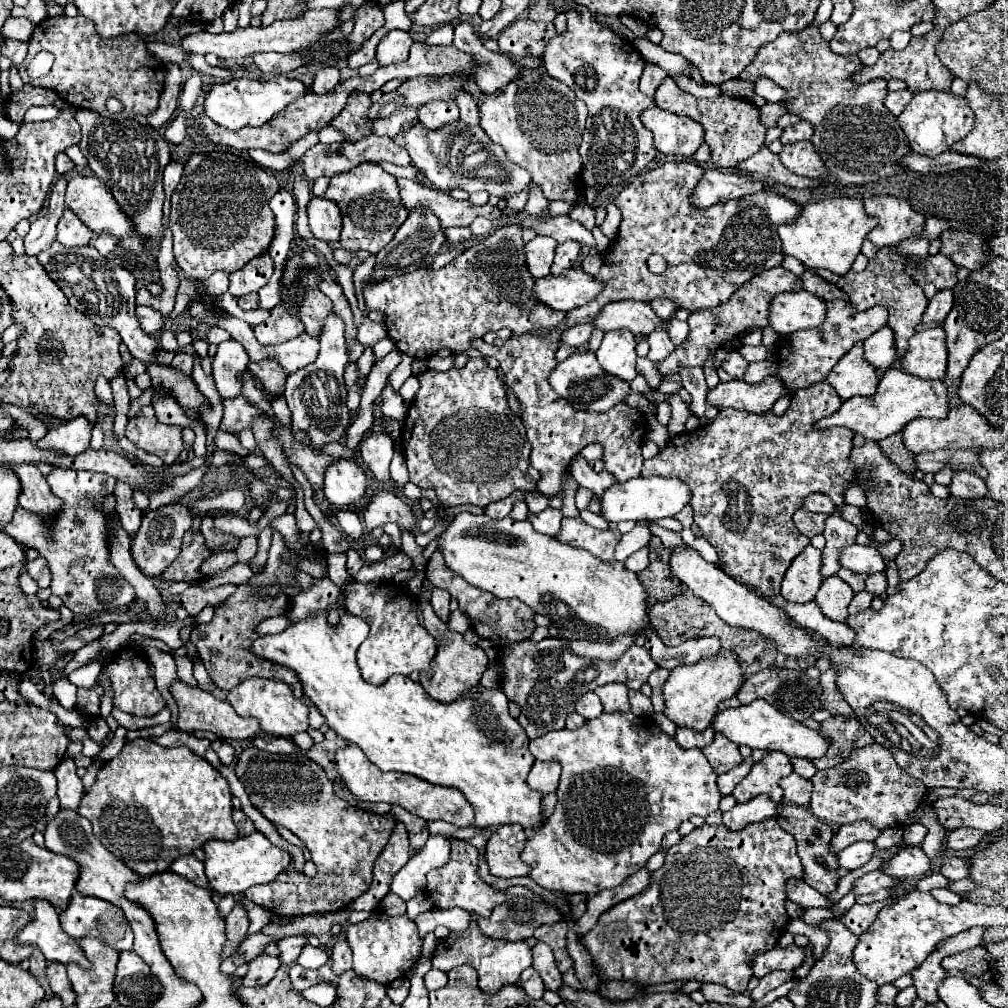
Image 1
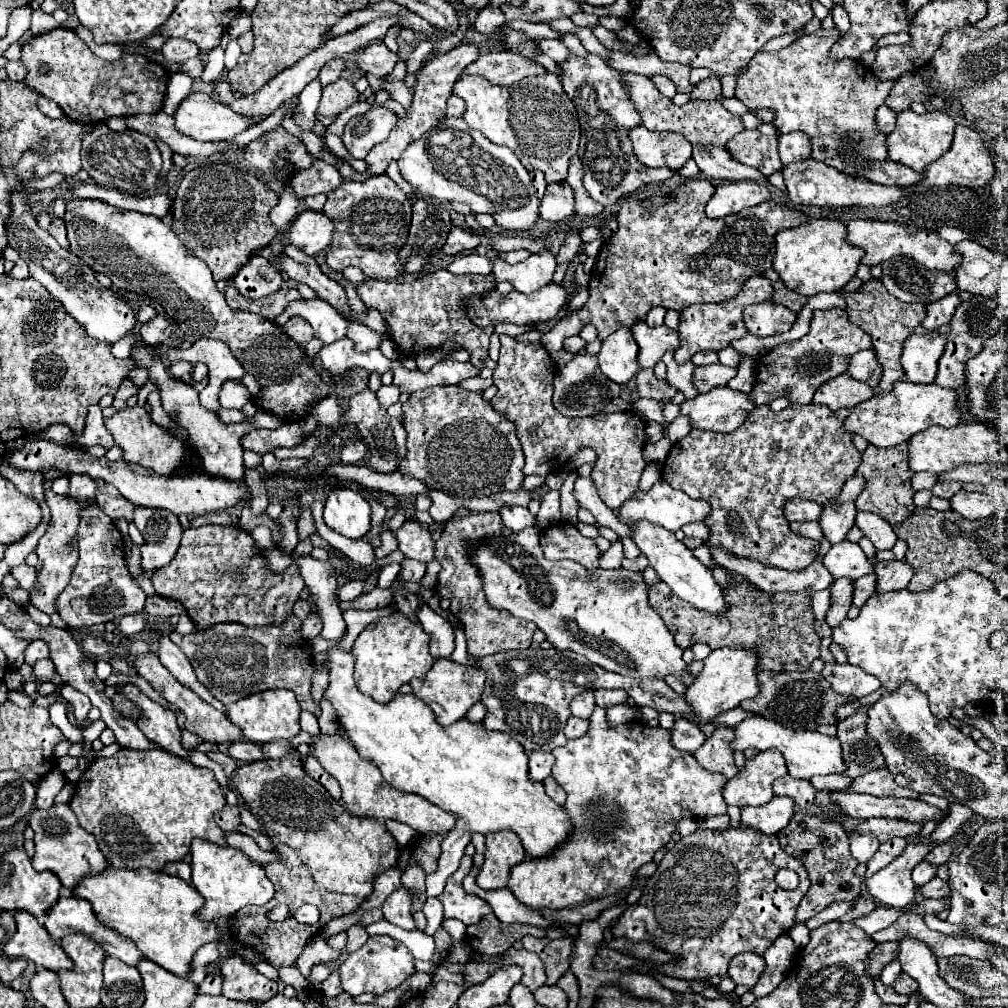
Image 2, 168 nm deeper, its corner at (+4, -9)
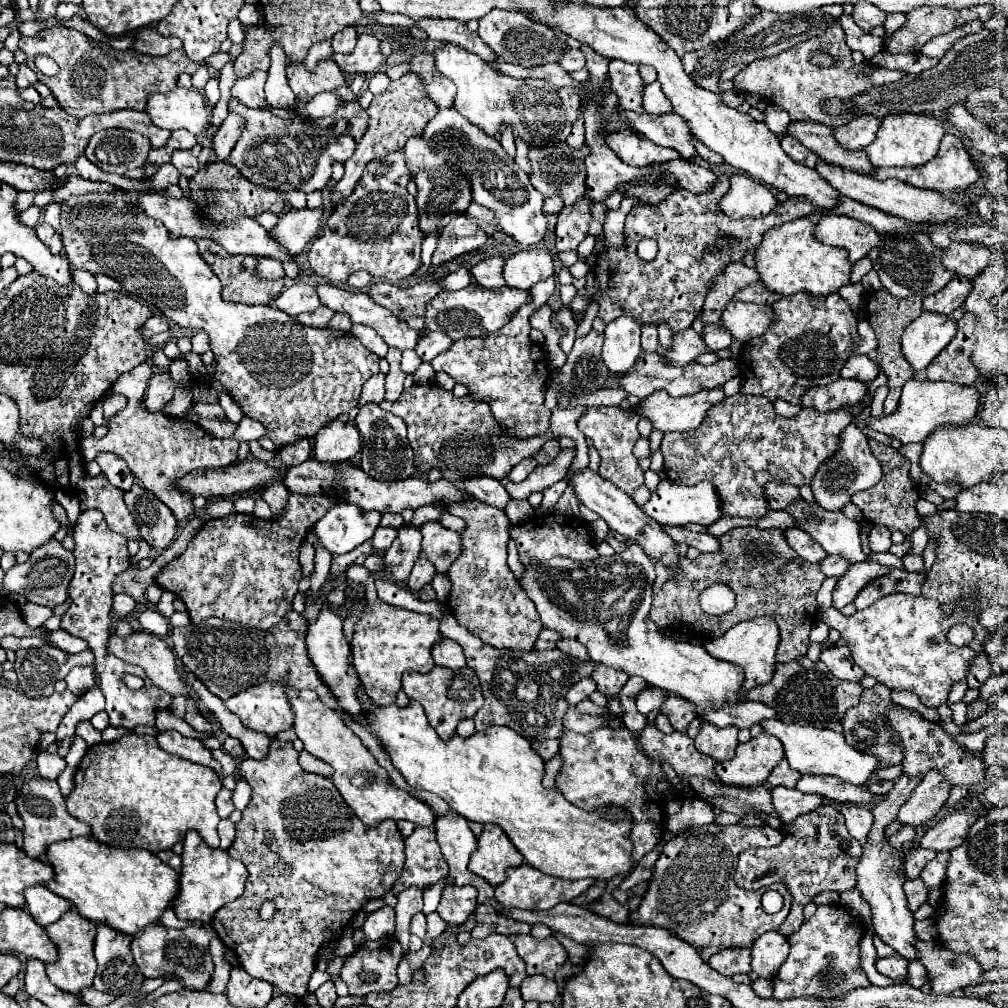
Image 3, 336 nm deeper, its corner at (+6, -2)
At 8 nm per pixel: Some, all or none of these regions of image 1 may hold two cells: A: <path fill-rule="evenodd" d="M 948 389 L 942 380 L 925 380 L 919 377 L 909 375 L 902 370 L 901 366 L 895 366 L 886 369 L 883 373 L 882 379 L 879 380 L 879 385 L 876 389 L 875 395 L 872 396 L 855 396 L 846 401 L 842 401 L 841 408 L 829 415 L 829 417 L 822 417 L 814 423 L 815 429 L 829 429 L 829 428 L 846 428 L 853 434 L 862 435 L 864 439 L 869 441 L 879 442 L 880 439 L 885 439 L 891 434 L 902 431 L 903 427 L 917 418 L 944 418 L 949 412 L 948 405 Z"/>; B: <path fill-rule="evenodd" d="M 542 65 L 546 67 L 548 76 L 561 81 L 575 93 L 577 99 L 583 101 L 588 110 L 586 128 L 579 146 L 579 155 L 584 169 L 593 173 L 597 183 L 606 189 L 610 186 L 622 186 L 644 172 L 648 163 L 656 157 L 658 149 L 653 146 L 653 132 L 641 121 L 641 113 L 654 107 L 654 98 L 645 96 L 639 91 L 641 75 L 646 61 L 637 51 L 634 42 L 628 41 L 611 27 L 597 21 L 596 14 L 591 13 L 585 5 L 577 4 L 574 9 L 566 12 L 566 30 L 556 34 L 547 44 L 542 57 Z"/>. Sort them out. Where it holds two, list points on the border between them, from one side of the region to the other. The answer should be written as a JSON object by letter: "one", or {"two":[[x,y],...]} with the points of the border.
{"A":"one","B":"one"}

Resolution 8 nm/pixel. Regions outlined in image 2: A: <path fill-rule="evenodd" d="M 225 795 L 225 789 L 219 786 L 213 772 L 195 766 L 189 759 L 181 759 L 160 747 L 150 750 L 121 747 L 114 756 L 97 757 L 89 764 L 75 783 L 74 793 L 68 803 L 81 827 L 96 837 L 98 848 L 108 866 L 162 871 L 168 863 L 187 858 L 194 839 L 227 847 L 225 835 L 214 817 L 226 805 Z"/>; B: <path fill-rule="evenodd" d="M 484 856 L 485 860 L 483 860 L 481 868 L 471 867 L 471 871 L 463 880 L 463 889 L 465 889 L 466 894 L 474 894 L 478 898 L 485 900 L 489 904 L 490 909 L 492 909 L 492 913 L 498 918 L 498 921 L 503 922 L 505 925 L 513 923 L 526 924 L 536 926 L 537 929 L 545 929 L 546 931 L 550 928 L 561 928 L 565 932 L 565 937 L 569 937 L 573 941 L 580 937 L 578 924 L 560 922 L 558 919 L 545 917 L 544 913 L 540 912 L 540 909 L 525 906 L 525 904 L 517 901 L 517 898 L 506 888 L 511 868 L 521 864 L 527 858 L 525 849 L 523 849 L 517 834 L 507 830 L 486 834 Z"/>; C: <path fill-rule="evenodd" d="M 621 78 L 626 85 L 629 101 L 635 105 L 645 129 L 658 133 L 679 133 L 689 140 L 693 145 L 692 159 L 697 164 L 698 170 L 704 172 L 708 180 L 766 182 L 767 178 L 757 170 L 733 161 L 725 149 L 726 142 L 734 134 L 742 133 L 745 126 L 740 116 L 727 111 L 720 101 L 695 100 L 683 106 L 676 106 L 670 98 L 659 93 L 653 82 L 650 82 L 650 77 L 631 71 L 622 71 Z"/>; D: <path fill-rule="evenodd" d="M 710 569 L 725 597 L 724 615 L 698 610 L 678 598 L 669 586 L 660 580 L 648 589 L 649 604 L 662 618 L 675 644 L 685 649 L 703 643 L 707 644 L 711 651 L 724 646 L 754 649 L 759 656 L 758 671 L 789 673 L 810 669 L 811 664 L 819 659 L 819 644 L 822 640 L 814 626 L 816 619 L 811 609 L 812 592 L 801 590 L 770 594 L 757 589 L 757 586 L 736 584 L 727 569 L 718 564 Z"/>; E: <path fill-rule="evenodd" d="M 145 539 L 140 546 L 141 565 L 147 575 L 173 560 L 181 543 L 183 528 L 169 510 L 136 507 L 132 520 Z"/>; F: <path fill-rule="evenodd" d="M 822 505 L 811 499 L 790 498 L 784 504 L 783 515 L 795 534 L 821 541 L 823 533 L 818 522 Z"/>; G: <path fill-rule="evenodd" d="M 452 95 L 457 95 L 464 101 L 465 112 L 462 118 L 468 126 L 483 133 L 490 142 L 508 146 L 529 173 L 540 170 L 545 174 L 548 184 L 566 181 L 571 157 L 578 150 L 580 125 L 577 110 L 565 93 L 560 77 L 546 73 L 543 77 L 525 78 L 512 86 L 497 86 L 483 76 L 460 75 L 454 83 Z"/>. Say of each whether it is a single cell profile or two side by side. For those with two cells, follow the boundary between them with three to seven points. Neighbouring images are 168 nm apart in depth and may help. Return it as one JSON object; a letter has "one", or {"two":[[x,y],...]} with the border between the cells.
{"A":"one","B":{"two":[[478,869],[475,881],[480,887],[487,890],[505,888]]},"C":{"two":[[693,145],[695,143],[699,145],[711,144],[724,147]]},"D":"one","E":"one","F":{"two":[[817,521],[795,520],[789,522]]},"G":"one"}

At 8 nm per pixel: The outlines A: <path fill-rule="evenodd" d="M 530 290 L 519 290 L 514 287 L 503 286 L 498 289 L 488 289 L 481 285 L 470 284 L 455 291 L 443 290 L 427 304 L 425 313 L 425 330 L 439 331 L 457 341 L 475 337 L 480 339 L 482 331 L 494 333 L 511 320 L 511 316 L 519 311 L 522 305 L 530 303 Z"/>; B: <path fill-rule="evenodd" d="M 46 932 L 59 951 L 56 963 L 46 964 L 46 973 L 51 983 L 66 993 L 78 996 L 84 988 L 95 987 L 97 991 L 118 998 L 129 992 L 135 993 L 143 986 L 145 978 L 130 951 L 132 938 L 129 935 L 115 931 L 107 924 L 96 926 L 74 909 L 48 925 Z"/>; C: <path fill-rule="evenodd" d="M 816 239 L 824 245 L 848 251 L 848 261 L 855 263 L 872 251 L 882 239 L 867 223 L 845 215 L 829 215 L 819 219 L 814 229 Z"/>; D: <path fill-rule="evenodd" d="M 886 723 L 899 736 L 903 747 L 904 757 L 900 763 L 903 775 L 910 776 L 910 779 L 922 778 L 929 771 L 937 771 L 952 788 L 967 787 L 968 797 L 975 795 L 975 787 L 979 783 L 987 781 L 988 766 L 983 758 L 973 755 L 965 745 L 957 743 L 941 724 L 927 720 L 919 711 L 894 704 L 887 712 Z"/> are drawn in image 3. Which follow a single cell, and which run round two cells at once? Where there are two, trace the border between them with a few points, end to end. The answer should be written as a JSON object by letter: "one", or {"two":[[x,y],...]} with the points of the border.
{"A":"one","B":{"two":[[97,926],[93,941],[93,955],[97,965],[92,986]]},"C":"one","D":"one"}

